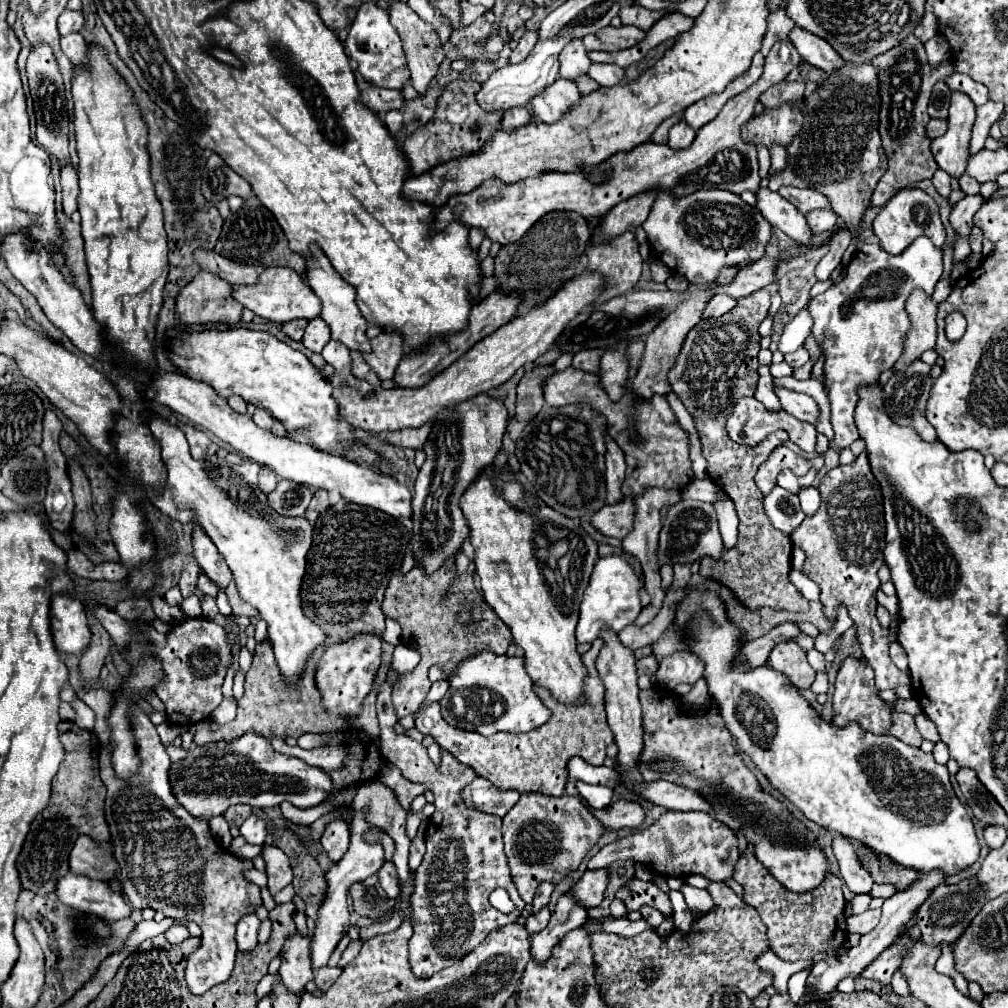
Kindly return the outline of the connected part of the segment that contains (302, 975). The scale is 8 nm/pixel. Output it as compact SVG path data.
M300 932L288 936L282 946L280 976L284 986L294 994L304 994L306 982L314 978L310 956L306 956L306 952L310 952L310 936L304 936Z

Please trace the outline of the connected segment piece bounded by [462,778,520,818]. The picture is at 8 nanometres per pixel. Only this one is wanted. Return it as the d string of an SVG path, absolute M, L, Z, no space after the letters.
M476 778L462 790L462 800L468 808L478 808L480 812L494 814L500 818L516 804L518 798L520 798L518 792L514 790L500 792L498 788L492 786L490 780L484 778Z

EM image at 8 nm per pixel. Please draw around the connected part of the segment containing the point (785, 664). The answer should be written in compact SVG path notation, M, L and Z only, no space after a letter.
M794 640L774 646L768 664L770 668L782 672L798 690L810 688L816 678L814 668L806 660L806 652Z

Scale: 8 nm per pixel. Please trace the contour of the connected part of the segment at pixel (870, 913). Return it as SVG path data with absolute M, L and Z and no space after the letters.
M866 910L860 916L850 916L848 918L848 932L856 934L866 934L872 932L880 922L880 910Z

